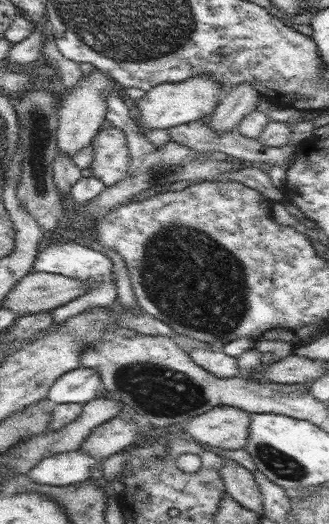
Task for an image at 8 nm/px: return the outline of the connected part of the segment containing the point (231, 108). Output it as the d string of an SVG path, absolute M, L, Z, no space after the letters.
M237 84L227 91L227 96L215 107L209 128L213 128L217 134L237 129L241 120L256 110L258 100L259 92L253 88L253 84Z

